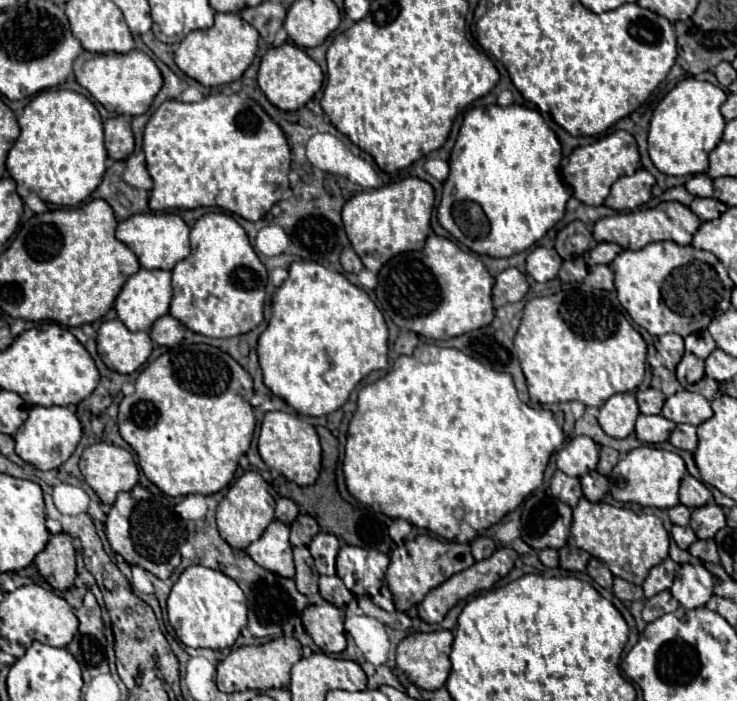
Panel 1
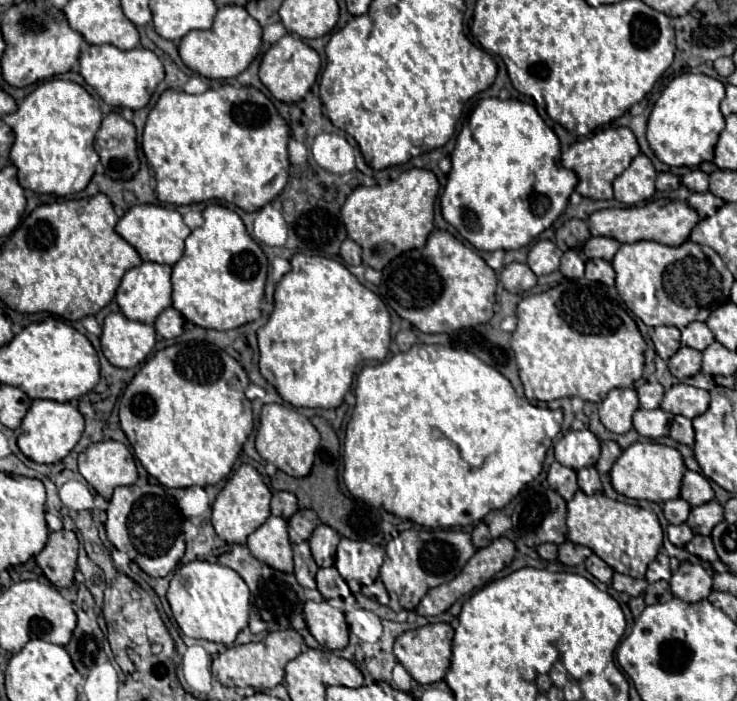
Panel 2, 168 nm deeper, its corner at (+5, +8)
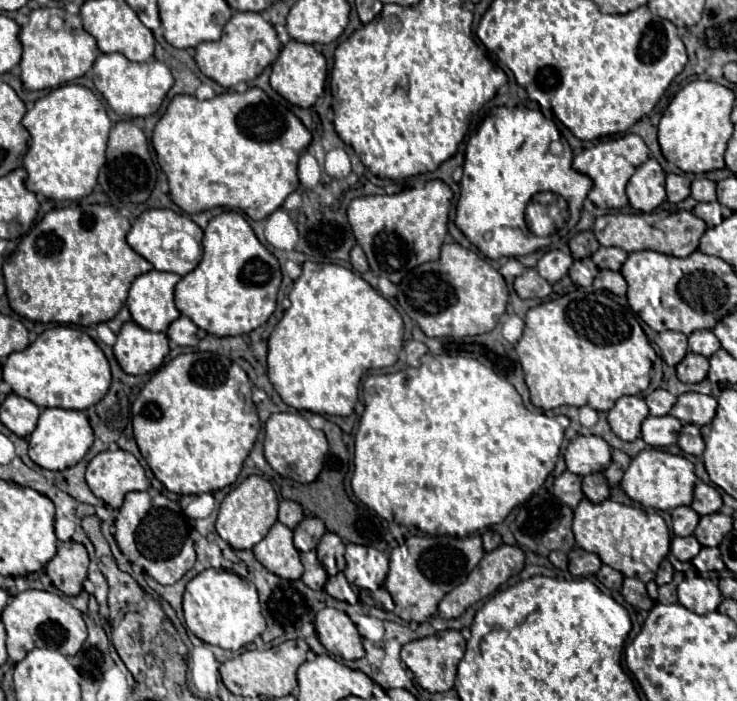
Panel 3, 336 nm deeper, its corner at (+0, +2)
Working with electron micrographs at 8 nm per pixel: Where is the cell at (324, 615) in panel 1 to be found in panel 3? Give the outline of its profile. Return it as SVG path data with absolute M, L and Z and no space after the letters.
M324 607L316 613L314 629L326 651L340 659L360 659L364 657L362 637L358 637L356 625L344 611L334 607Z

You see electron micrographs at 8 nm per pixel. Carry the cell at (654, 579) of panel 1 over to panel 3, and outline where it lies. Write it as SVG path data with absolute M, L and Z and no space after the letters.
M664 559L662 561L662 565L660 565L660 569L658 569L658 573L656 573L656 577L654 581L658 586L666 585L673 580L674 569L672 565L670 565L670 561L668 559Z

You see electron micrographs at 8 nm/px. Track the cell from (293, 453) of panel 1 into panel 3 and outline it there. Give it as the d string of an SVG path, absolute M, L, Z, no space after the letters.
M274 413L266 421L266 435L264 435L264 457L270 467L292 481L298 483L312 483L324 463L324 455L328 451L326 435L318 429L312 429L310 423L298 413Z

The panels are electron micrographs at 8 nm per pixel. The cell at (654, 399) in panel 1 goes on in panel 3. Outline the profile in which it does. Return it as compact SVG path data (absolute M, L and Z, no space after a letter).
M654 389L644 397L644 401L650 407L650 415L668 415L672 405L676 403L676 397L666 389Z

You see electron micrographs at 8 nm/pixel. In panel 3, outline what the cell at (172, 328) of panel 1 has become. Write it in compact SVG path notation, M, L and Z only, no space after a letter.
M180 315L174 323L170 323L166 335L176 343L176 345L182 345L182 347L194 347L200 337L202 337L202 331L184 315Z

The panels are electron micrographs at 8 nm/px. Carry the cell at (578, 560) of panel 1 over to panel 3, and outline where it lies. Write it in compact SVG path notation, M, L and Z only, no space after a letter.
M574 547L574 549L568 553L568 561L570 561L570 563L568 563L568 571L570 571L572 575L582 575L582 577L594 575L594 573L600 569L600 565L602 565L602 561L600 561L598 555L588 553L588 551L580 549L580 547Z

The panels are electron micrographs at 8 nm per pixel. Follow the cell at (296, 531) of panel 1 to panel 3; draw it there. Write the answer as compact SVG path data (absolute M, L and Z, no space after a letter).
M304 517L294 529L294 547L298 551L312 551L324 533L326 527L318 517Z

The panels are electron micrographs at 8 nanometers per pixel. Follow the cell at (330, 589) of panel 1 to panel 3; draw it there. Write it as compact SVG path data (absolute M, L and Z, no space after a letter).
M339 572L335 576L329 576L324 589L326 589L326 593L332 595L334 599L346 601L349 604L356 604L359 602L357 592L349 584L343 572Z

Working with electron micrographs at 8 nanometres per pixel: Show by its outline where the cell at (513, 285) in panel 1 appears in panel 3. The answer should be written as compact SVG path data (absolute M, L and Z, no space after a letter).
M526 269L520 277L514 279L514 291L522 299L534 299L534 297L548 297L552 293L552 287L534 269Z

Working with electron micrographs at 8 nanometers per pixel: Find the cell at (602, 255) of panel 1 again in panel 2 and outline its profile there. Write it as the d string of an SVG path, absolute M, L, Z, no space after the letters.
M591 237L591 239L585 243L583 251L585 251L585 255L587 255L589 259L605 259L605 261L611 261L613 255L617 253L619 245L621 245L619 241L609 239L609 237Z

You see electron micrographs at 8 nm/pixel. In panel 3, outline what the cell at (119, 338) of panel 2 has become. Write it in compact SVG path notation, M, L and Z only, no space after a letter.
M128 321L122 325L112 349L126 373L144 375L162 365L168 353L168 337L166 333L152 333Z

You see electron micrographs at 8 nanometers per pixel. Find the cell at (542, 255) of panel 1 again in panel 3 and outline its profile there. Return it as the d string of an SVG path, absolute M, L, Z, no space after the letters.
M552 249L552 251L546 251L546 253L540 257L540 261L538 261L538 265L536 265L536 271L538 271L546 281L560 281L560 279L568 273L572 261L574 261L574 259L572 259L568 253L562 253L562 251L558 251L558 249Z

